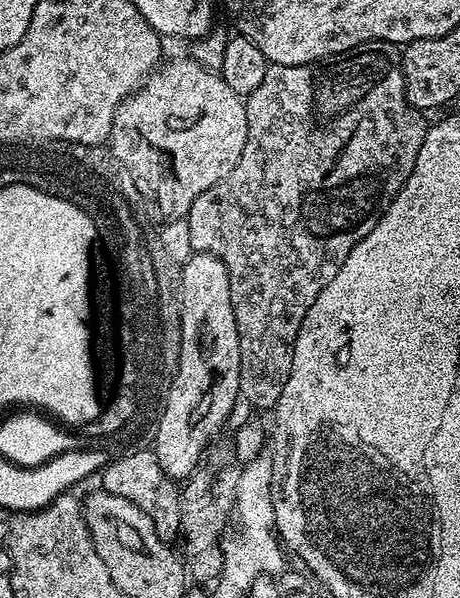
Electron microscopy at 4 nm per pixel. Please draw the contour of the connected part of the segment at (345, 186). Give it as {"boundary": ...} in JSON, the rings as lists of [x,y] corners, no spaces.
{"boundary":[[[374,39],[372,43],[360,43],[352,51],[344,51],[338,55],[329,55],[318,63],[307,65],[279,65],[270,63],[267,73],[263,73],[263,82],[259,89],[255,89],[245,99],[245,112],[247,113],[247,135],[295,135],[297,137],[297,149],[299,149],[299,169],[287,167],[287,185],[281,185],[281,189],[269,191],[269,189],[255,189],[249,179],[251,171],[247,163],[235,165],[223,181],[211,185],[191,205],[187,216],[189,232],[187,238],[189,246],[194,252],[213,255],[223,263],[227,269],[227,277],[231,285],[231,305],[235,309],[235,325],[239,329],[239,353],[241,354],[241,368],[239,369],[239,385],[241,386],[240,398],[245,399],[253,407],[276,408],[279,397],[283,393],[283,385],[287,385],[287,377],[291,373],[293,364],[293,346],[297,340],[299,329],[303,325],[303,317],[307,317],[307,309],[315,305],[315,297],[339,273],[339,265],[347,261],[347,253],[375,229],[377,222],[383,217],[383,213],[391,205],[391,201],[401,192],[407,177],[411,177],[411,169],[415,169],[415,161],[419,157],[419,149],[425,140],[427,130],[426,116],[417,111],[407,101],[405,96],[405,74],[401,71],[402,52],[396,43],[384,43]]]}

